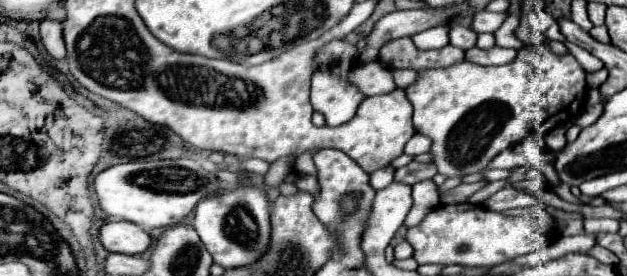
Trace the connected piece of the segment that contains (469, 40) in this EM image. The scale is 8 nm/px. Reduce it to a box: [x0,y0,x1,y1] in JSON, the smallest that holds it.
[449,26,477,50]

